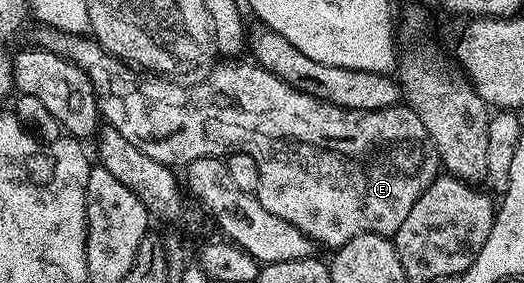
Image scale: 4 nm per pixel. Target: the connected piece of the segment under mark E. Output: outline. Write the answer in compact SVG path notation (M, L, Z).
M46 25L38 26L38 28L37 39L35 39L36 46L41 47L44 51L55 53L75 65L79 65L79 69L83 69L83 73L87 73L87 77L97 93L97 108L101 111L102 120L119 133L123 133L123 137L127 137L127 141L131 141L131 145L135 145L135 149L147 153L147 157L151 157L151 161L159 161L163 166L174 169L188 168L189 164L194 163L196 159L202 159L208 155L228 157L235 153L247 153L251 157L255 157L255 161L259 165L259 189L255 194L263 205L263 209L275 213L275 217L283 217L283 221L291 221L291 225L295 225L295 229L307 233L307 237L312 239L314 244L321 246L322 243L323 246L329 247L328 249L336 249L347 245L347 241L351 241L351 237L359 237L363 233L375 233L386 237L396 235L399 225L403 225L407 213L411 213L411 205L415 205L415 201L419 201L421 194L437 180L439 174L437 150L423 125L423 121L419 121L417 114L407 105L388 107L378 111L343 109L339 105L324 103L321 99L316 99L291 85L287 85L287 81L275 77L270 71L258 67L252 61L246 61L246 63L241 63L242 61L225 61L222 62L222 67L217 67L210 73L209 79L201 79L198 83L177 83L181 81L173 77L155 75L140 69L134 69L130 64L123 62L122 59L116 59L111 53L103 50L97 44L96 39L92 37L72 35Z

